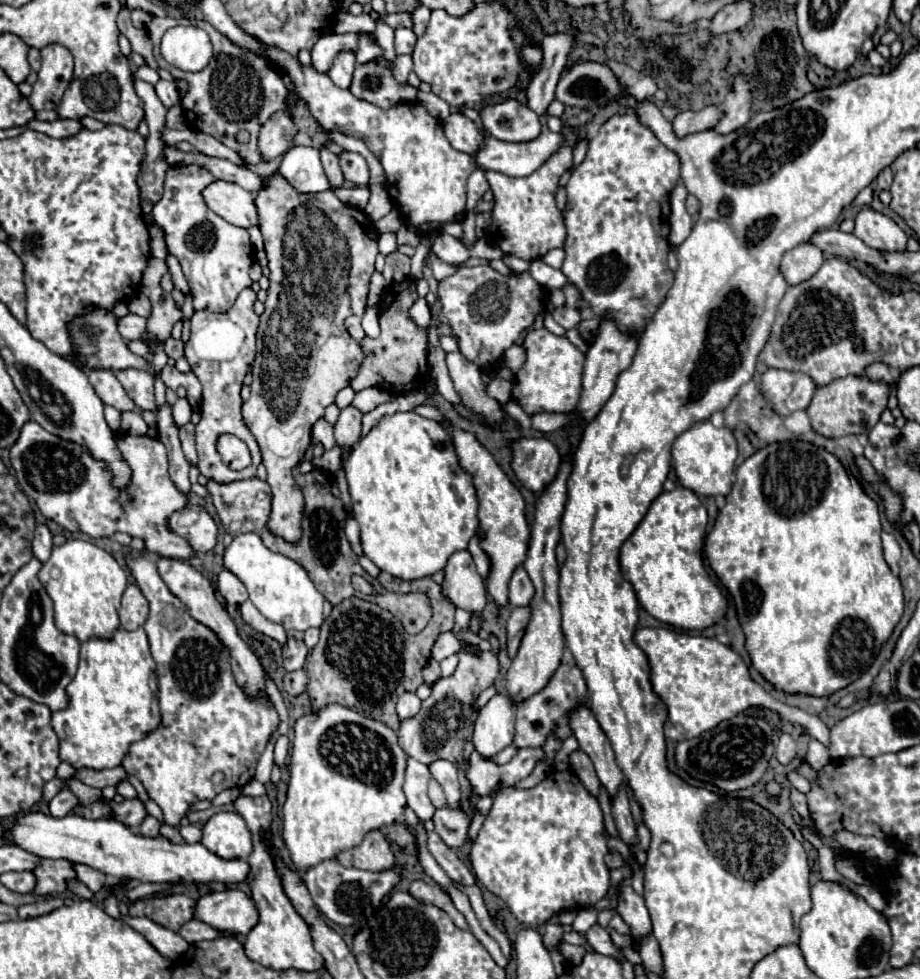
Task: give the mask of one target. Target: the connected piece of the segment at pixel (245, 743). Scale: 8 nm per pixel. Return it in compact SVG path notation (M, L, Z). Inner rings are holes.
M136 551L128 553L126 561L136 579L136 585L150 601L150 615L144 623L144 631L148 635L152 657L156 661L158 671L162 723L156 731L148 733L142 741L136 741L130 747L122 761L122 767L130 775L140 779L150 799L162 807L166 823L176 827L180 819L186 815L188 805L202 799L214 799L224 789L242 789L254 777L256 763L268 743L268 737L278 727L278 713L264 699L246 699L246 695L232 679L228 651L224 651L224 645L216 639L216 635L212 635L212 631L208 631L208 627L204 627L202 623L196 623L192 615L188 615L184 603L180 603L180 599L176 599L170 593L170 589L156 571L156 561L152 557L142 557ZM216 771L222 771L226 775L220 785L214 785L210 781Z

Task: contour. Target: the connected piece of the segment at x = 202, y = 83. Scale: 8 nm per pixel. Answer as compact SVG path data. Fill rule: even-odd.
M198 21L198 27L202 27L210 35L210 41L214 47L212 59L208 61L208 65L202 71L186 73L164 61L164 57L160 55L160 37L164 35L164 31L160 31L160 29L154 31L148 25L148 37L152 39L152 45L154 45L154 57L156 57L158 69L166 69L174 77L180 77L188 83L186 95L180 103L182 103L186 121L192 129L202 131L202 133L212 135L214 139L222 141L226 147L234 149L246 165L256 165L256 163L260 163L260 151L256 151L256 139L258 139L260 125L264 125L272 113L276 113L284 107L288 89L284 87L278 71L266 59L252 53L250 49L244 49L244 47L232 43L226 35L216 31L206 21ZM240 129L246 129L250 133L250 141L246 145L236 141L236 133Z

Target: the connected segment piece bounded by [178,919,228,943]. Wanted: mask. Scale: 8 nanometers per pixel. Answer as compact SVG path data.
M192 919L192 921L188 921L188 923L184 923L184 925L180 927L178 935L184 937L188 943L198 943L198 941L204 941L204 939L224 937L224 935L228 935L228 933L220 933L220 931L208 927L206 923L200 923L200 921Z

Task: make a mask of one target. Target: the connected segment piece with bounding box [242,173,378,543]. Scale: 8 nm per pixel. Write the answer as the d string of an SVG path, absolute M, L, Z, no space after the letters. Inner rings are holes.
M280 173L266 177L254 203L258 209L260 231L264 235L264 249L270 261L270 287L264 301L266 309L256 333L256 359L252 363L254 383L250 385L252 393L242 405L242 417L260 445L262 463L268 471L266 481L272 489L272 513L266 529L288 543L298 543L302 535L300 525L304 497L294 481L292 469L310 447L312 423L316 423L316 419L324 415L324 409L334 403L336 393L350 385L364 359L358 341L348 335L344 319L364 313L368 281L374 273L374 259L378 255L378 233L362 209L358 211L356 207L342 203L332 191L298 193Z

